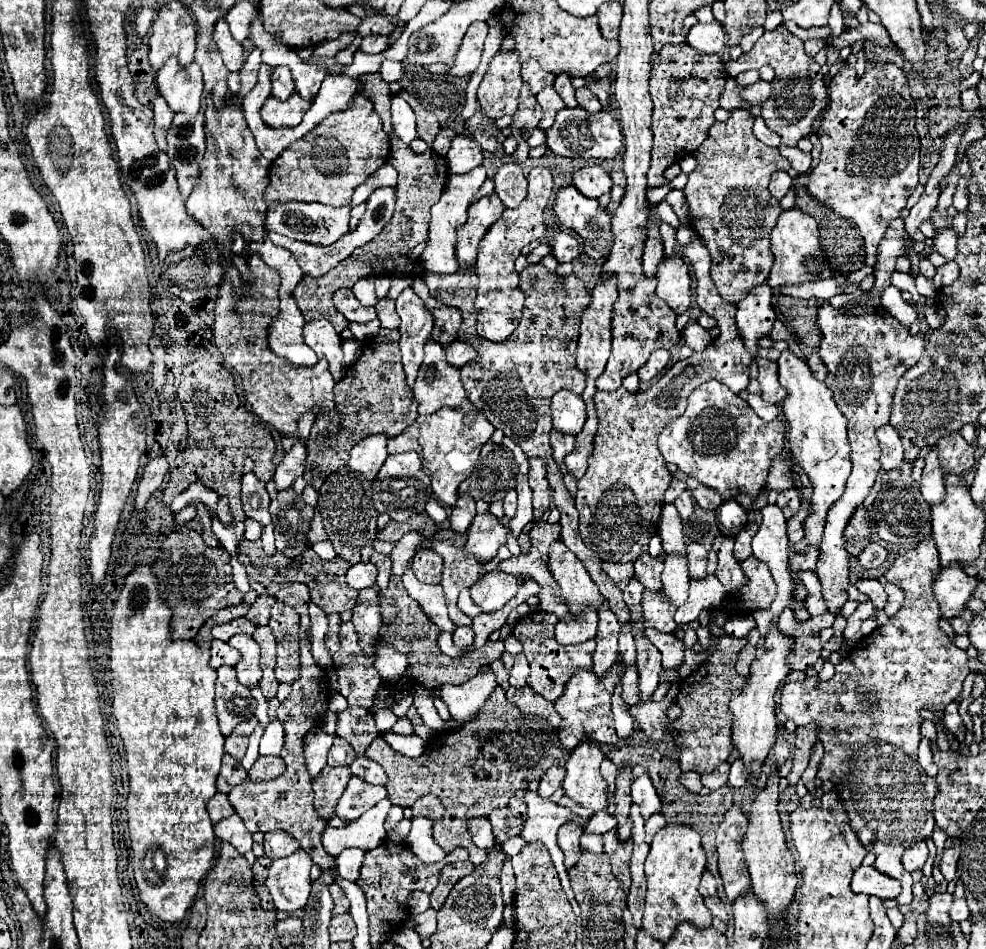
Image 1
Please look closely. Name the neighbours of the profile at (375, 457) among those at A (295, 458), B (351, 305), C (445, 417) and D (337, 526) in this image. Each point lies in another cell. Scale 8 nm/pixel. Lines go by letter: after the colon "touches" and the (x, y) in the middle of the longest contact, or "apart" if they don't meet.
A: apart
B: apart
C: touches (387, 447)
D: touches (358, 473)

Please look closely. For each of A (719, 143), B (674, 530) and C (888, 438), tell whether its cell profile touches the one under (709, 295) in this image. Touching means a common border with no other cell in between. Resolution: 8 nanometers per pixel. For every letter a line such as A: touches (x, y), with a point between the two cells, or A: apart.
A: touches (709, 268)
B: touches (659, 518)
C: apart

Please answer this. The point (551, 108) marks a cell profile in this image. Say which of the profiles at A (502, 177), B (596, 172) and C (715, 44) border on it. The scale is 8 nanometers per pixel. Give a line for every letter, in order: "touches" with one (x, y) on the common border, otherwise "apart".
A: apart
B: apart
C: apart

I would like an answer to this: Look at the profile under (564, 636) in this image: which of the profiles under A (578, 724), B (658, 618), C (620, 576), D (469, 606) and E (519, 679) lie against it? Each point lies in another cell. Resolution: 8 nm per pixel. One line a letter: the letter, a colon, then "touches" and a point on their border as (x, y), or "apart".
A: apart
B: apart
C: apart
D: apart
E: apart

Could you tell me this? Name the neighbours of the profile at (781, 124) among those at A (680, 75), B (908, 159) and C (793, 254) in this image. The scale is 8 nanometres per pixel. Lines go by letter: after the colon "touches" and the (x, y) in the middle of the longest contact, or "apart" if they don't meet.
A: touches (726, 70)
B: touches (827, 95)
C: apart

